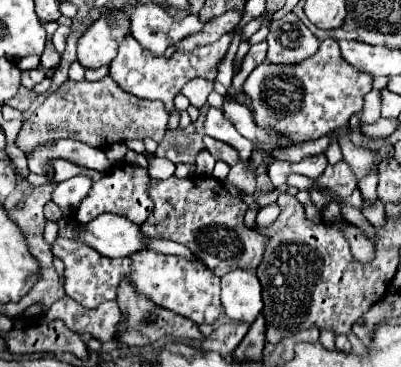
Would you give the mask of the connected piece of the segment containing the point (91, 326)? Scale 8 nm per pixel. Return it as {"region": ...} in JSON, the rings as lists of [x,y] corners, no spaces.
{"region":[[[61,298],[57,300],[49,312],[49,320],[63,320],[67,328],[79,334],[91,334],[93,338],[101,342],[117,342],[117,318],[121,318],[121,310],[117,308],[117,302],[105,302],[95,310],[89,310],[81,304],[77,304],[73,298]]]}

